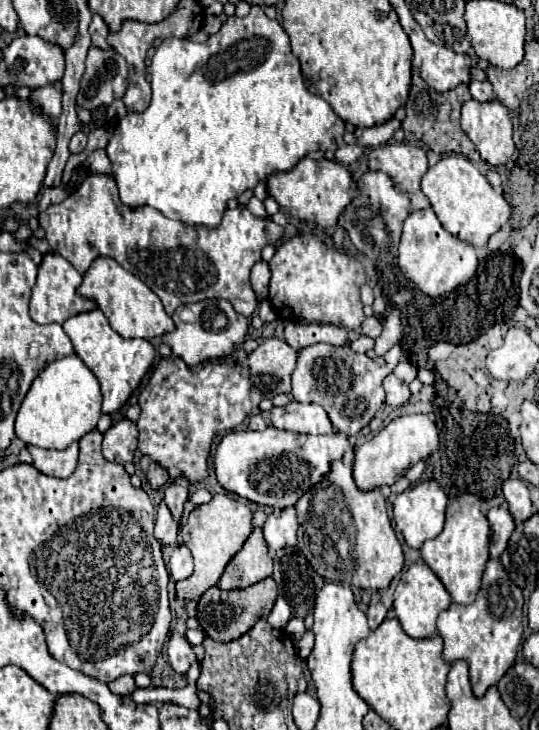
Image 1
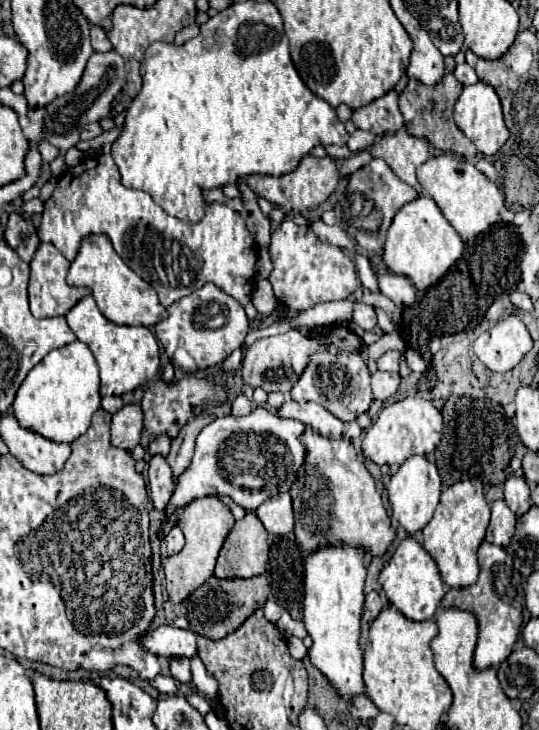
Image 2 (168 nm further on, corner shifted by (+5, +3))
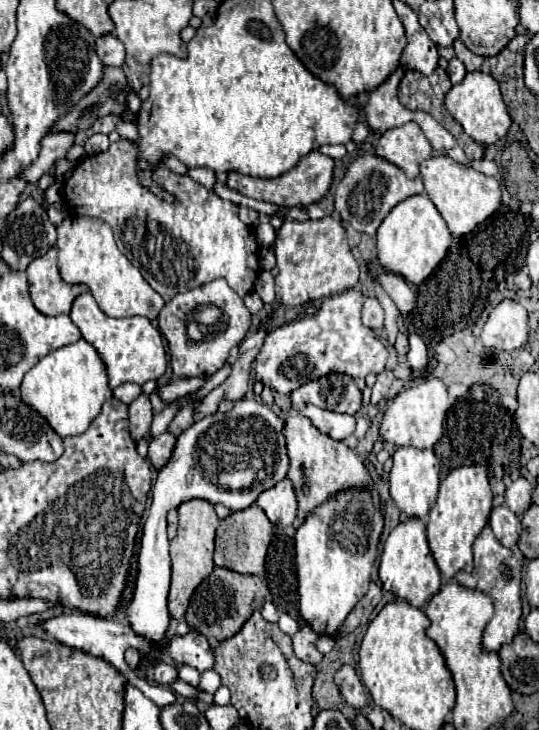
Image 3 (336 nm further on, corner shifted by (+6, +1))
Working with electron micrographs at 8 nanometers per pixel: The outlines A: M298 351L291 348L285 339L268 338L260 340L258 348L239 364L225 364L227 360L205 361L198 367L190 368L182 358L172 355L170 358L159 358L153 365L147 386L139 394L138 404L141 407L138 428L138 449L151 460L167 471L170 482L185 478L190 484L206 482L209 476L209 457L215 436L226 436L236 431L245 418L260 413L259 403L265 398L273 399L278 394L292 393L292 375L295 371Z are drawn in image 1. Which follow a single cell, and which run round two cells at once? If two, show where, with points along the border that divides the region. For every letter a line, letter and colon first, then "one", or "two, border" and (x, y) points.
A: one

